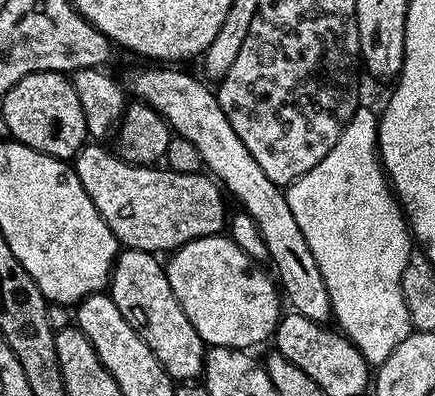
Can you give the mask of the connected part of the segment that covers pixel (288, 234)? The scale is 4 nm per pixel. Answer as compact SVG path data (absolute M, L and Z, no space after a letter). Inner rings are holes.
M139 65L136 69L127 69L121 76L121 84L128 94L136 101L144 101L147 105L153 107L155 111L164 117L167 124L171 126L171 132L174 136L189 139L193 147L197 147L206 172L212 178L221 182L222 188L228 194L231 193L240 201L242 212L248 213L257 223L261 235L265 239L267 256L270 264L275 264L273 268L274 276L277 278L277 284L281 290L282 296L291 304L290 308L294 312L305 315L305 319L327 323L332 320L331 300L329 299L329 287L325 287L325 278L321 276L321 267L317 267L317 259L313 259L313 251L309 251L309 242L306 241L301 226L297 224L297 218L293 216L293 210L289 208L289 199L286 192L265 171L261 171L257 159L249 155L249 147L237 139L237 131L233 131L233 126L229 124L229 119L225 119L225 111L221 111L221 103L216 90L206 85L206 80L198 81L191 73L185 73L181 67L151 67L155 69L146 69Z

